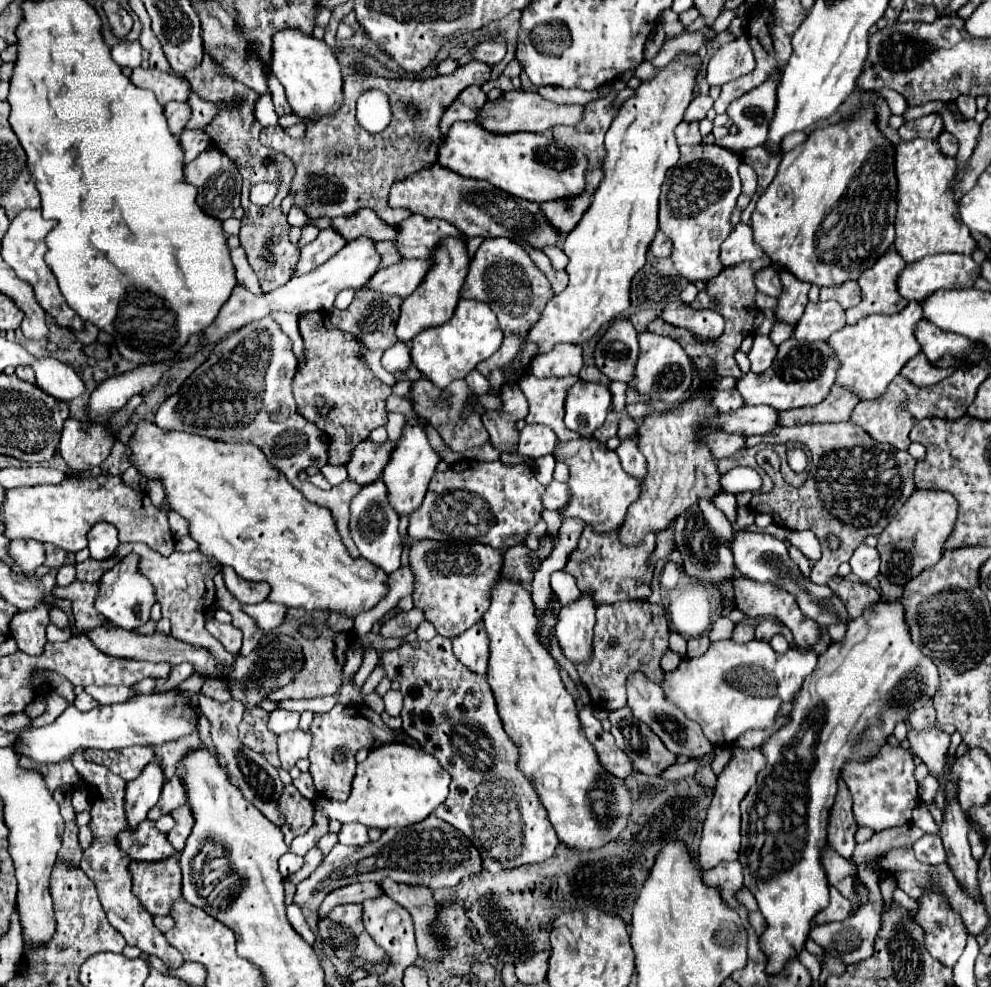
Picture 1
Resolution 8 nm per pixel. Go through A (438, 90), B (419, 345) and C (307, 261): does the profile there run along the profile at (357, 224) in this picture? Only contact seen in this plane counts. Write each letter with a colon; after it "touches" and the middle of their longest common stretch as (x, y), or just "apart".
A: touches (372, 210)
B: apart
C: touches (339, 233)

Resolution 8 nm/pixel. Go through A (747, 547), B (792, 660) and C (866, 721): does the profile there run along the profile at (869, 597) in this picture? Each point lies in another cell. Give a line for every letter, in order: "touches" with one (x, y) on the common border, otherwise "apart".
A: touches (841, 599)
B: apart
C: touches (865, 610)

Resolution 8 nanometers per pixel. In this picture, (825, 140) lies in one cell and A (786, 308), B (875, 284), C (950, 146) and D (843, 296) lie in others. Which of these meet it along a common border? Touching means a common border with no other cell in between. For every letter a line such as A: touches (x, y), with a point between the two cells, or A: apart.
A: touches (794, 274)
B: touches (874, 263)
C: apart
D: touches (839, 284)

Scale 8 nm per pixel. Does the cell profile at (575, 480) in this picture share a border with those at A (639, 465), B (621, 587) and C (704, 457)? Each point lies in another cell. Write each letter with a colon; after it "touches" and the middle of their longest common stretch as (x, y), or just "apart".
A: touches (624, 468)
B: touches (601, 531)
C: touches (631, 504)

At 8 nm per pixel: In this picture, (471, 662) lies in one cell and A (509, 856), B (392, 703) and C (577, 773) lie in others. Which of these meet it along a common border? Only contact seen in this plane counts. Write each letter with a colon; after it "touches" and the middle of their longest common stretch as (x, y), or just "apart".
A: touches (462, 663)
B: apart
C: touches (487, 645)

